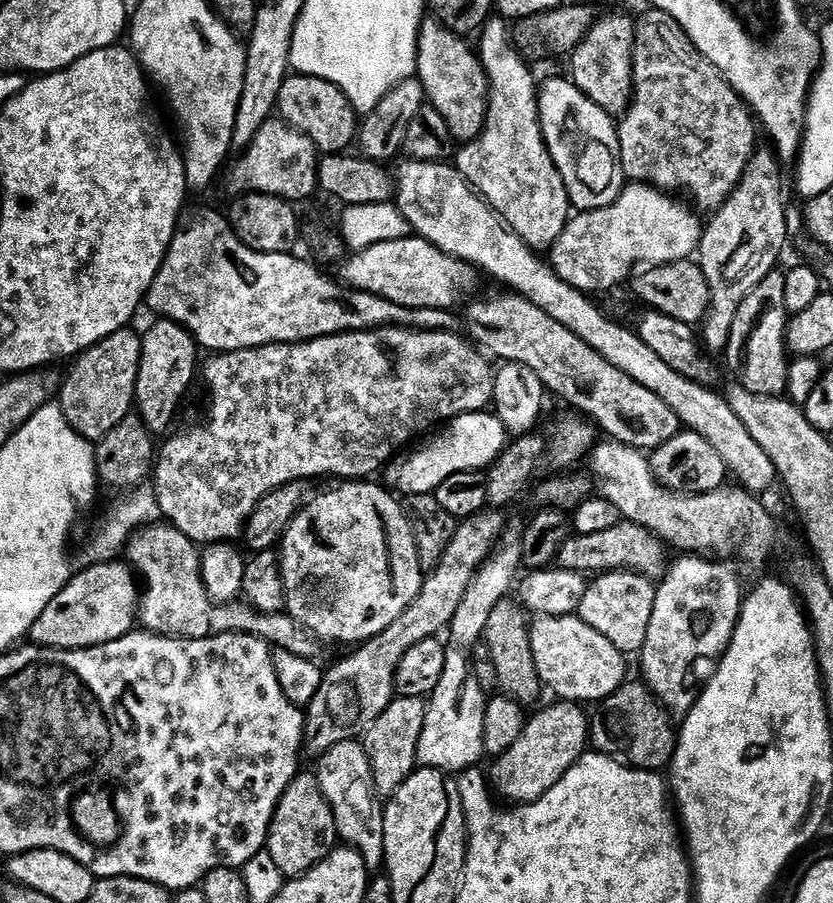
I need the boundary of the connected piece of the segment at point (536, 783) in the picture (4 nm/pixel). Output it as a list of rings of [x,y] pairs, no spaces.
[[[557,702],[553,708],[544,708],[524,728],[524,733],[513,739],[503,755],[497,755],[492,768],[496,788],[512,800],[513,805],[532,804],[542,798],[585,755],[590,744],[590,719],[576,702]]]

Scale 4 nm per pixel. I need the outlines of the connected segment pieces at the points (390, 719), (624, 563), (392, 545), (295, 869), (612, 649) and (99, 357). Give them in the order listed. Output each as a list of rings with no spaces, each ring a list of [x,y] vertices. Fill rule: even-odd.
[[[401,695],[393,700],[389,709],[367,732],[366,747],[368,756],[372,759],[375,787],[385,788],[388,794],[395,793],[399,785],[418,768],[418,742],[422,738],[424,723],[430,711],[429,705],[424,705],[422,701],[424,700],[420,696]]]
[[[621,522],[618,526],[610,526],[610,530],[601,530],[599,534],[573,535],[561,547],[558,564],[566,571],[585,574],[603,574],[617,570],[653,574],[664,564],[664,550],[666,548],[661,538],[643,524]]]
[[[344,482],[341,488],[332,488],[329,492],[321,491],[312,505],[306,506],[297,512],[289,524],[287,532],[282,536],[282,548],[284,552],[280,556],[280,573],[284,575],[284,602],[287,615],[293,616],[300,624],[307,627],[316,637],[324,642],[333,640],[336,644],[350,644],[359,646],[364,641],[382,634],[392,622],[401,618],[404,611],[411,609],[420,594],[423,585],[423,577],[420,578],[420,557],[417,551],[418,538],[412,534],[412,528],[408,522],[409,515],[398,509],[397,497],[391,491],[372,484],[376,482]]]
[[[301,771],[288,787],[276,818],[272,821],[272,833],[268,836],[266,852],[272,856],[285,877],[303,876],[318,866],[337,847],[335,814],[331,803],[324,797],[322,786],[310,771]]]
[[[577,615],[535,617],[529,632],[530,650],[534,655],[535,668],[540,672],[543,681],[555,690],[564,700],[582,700],[585,694],[600,692],[608,688],[611,693],[619,691],[621,685],[627,683],[629,657],[618,648],[609,636],[602,634]]]
[[[132,331],[114,333],[75,361],[72,392],[76,395],[76,409],[71,409],[70,418],[87,440],[99,442],[111,436],[133,415],[132,407],[137,407],[144,342],[139,331]]]

